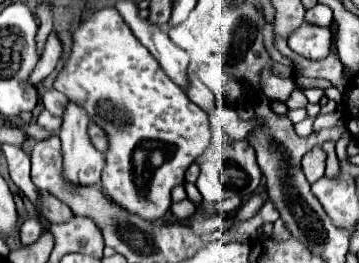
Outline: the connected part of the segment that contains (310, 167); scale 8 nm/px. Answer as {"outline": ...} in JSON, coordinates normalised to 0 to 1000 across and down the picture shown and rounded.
{"outline":[[[894,563],[855,578],[838,608],[838,639],[844,639],[844,662],[850,662],[861,700],[883,692],[900,669],[900,646],[905,646],[905,578]]]}

